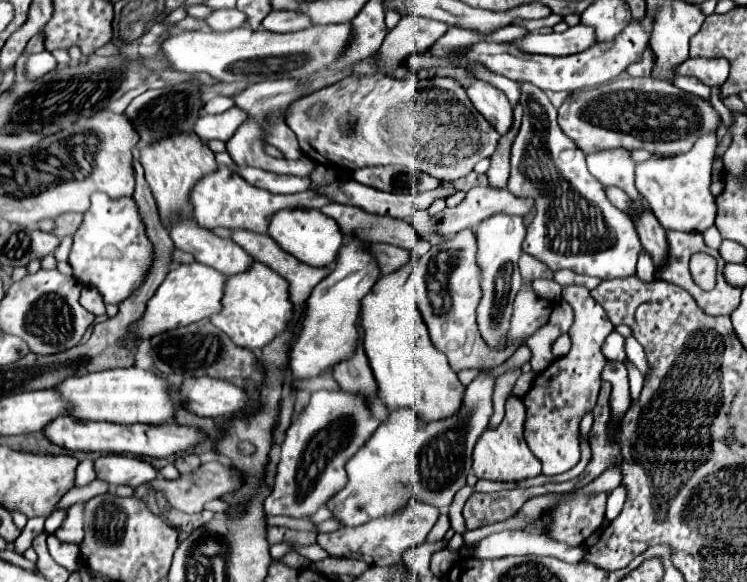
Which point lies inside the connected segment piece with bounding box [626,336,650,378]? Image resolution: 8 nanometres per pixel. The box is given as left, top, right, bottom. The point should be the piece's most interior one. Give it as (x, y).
(636, 355)

